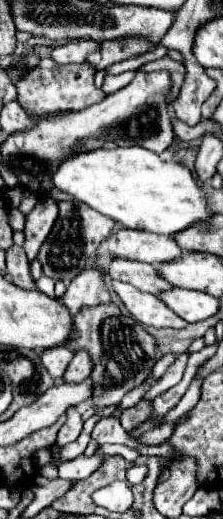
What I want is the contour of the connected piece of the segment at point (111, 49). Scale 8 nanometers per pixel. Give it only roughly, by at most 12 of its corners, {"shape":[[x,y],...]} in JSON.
{"shape":[[104,41],[102,61],[92,65],[106,71],[110,65],[138,57],[150,49],[146,41]]}

